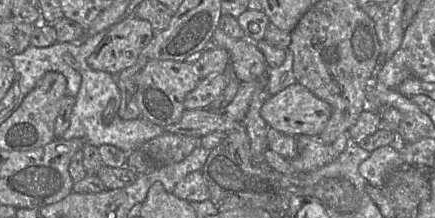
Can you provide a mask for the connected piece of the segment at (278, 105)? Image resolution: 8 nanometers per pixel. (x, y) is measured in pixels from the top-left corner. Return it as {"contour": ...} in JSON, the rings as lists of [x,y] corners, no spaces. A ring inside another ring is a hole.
{"contour":[[[296,82],[280,92],[270,95],[264,101],[260,113],[269,127],[282,133],[292,136],[301,134],[319,136],[331,116],[332,108],[329,103],[317,97],[307,87]]]}

